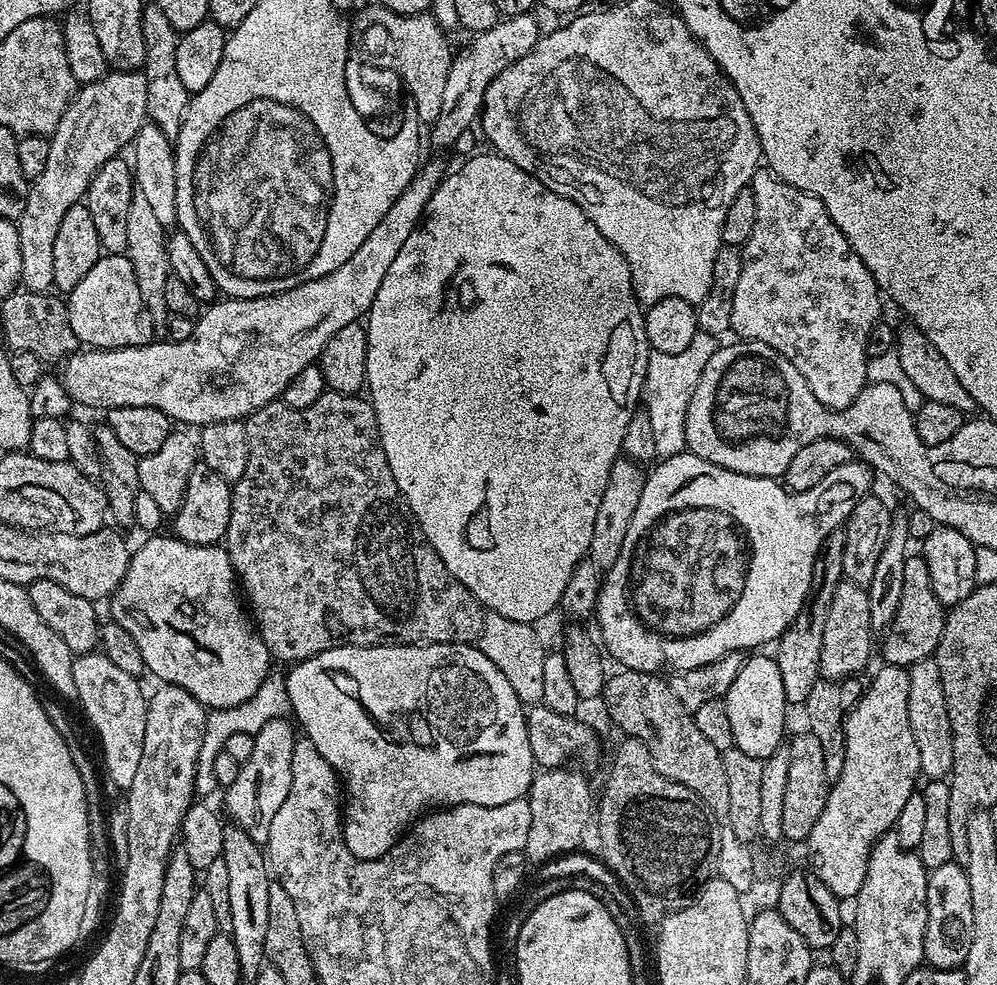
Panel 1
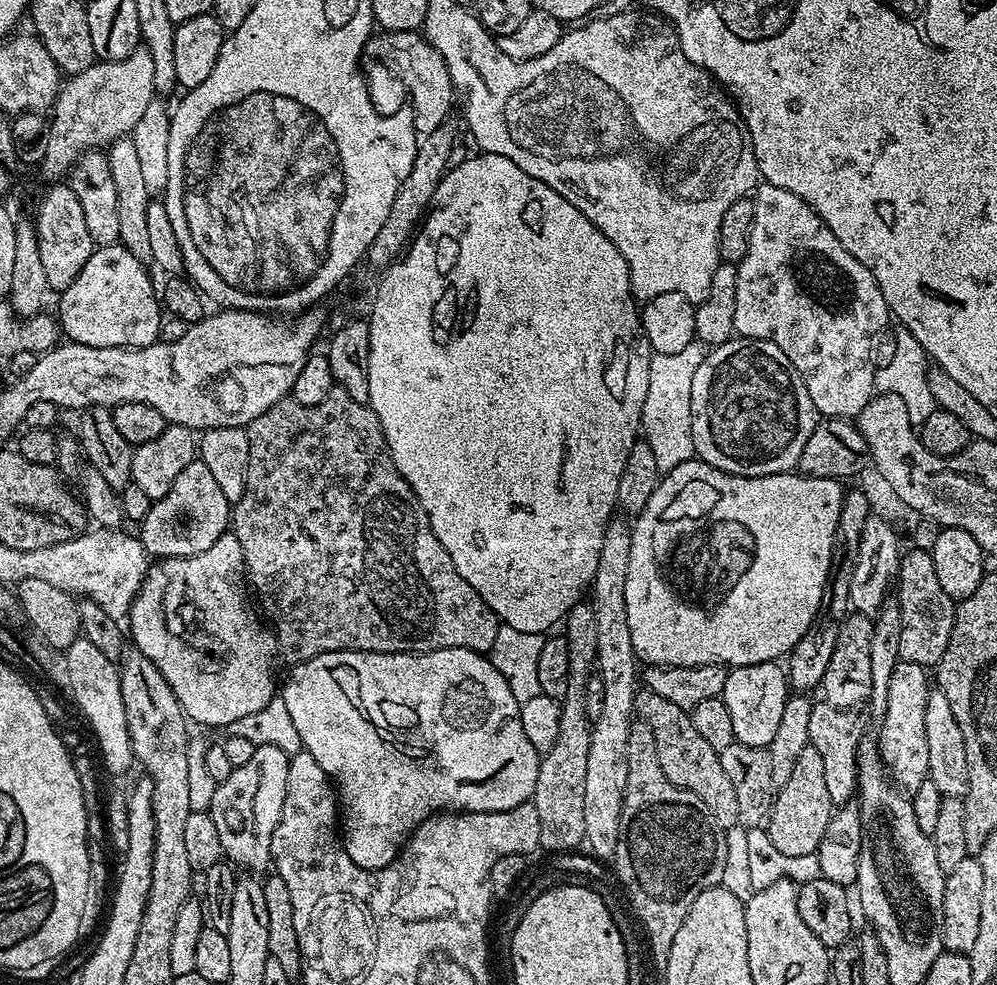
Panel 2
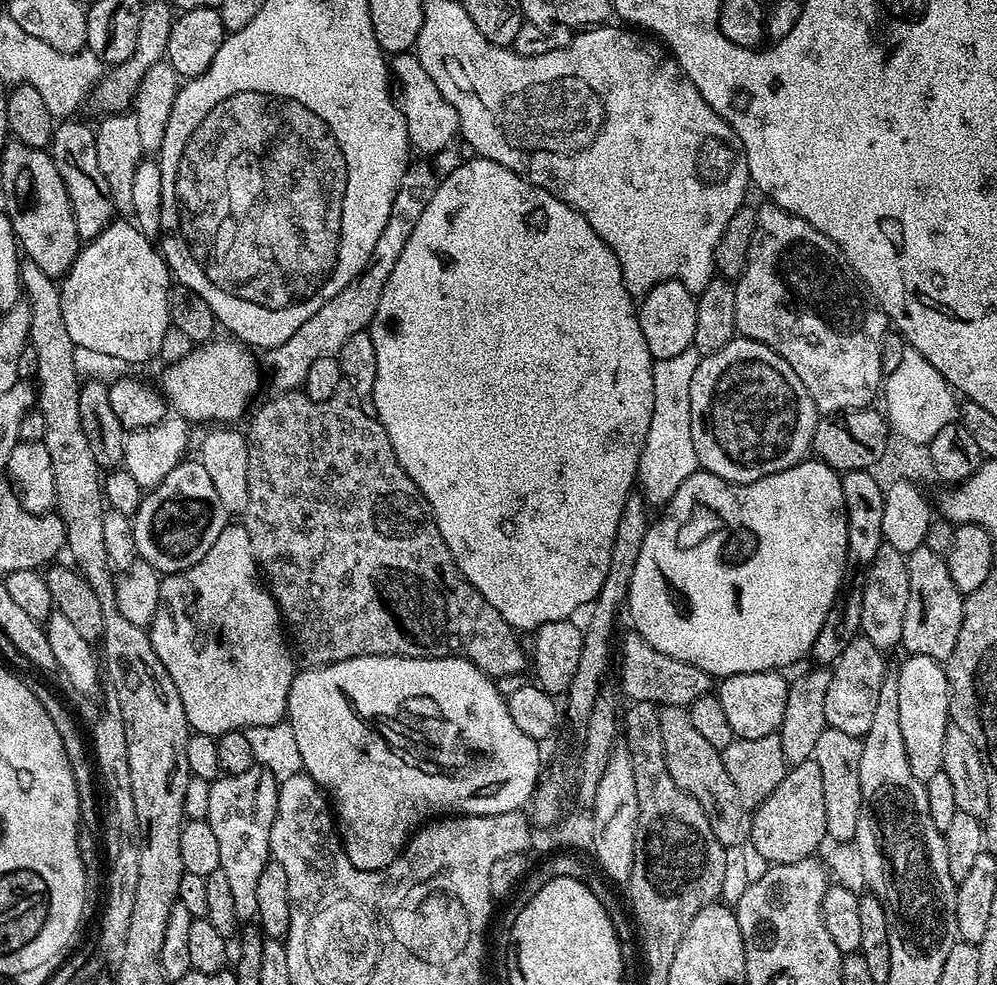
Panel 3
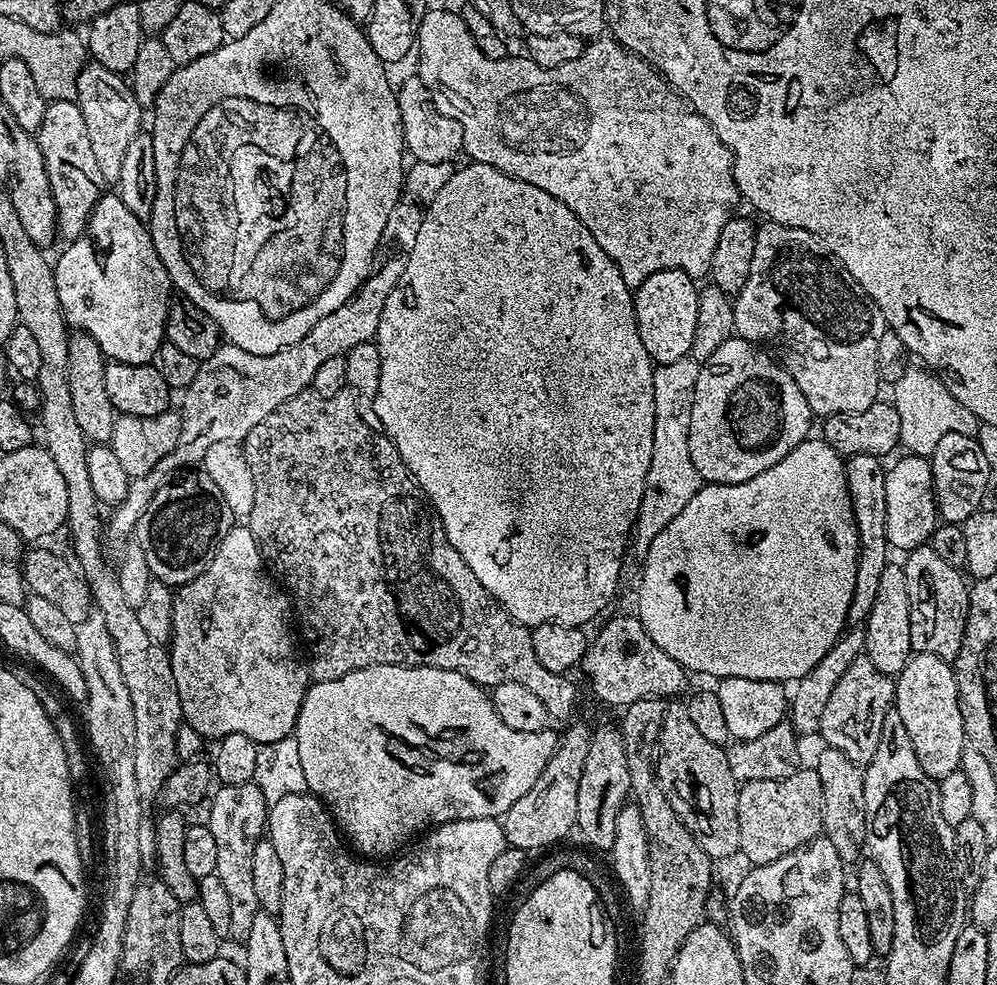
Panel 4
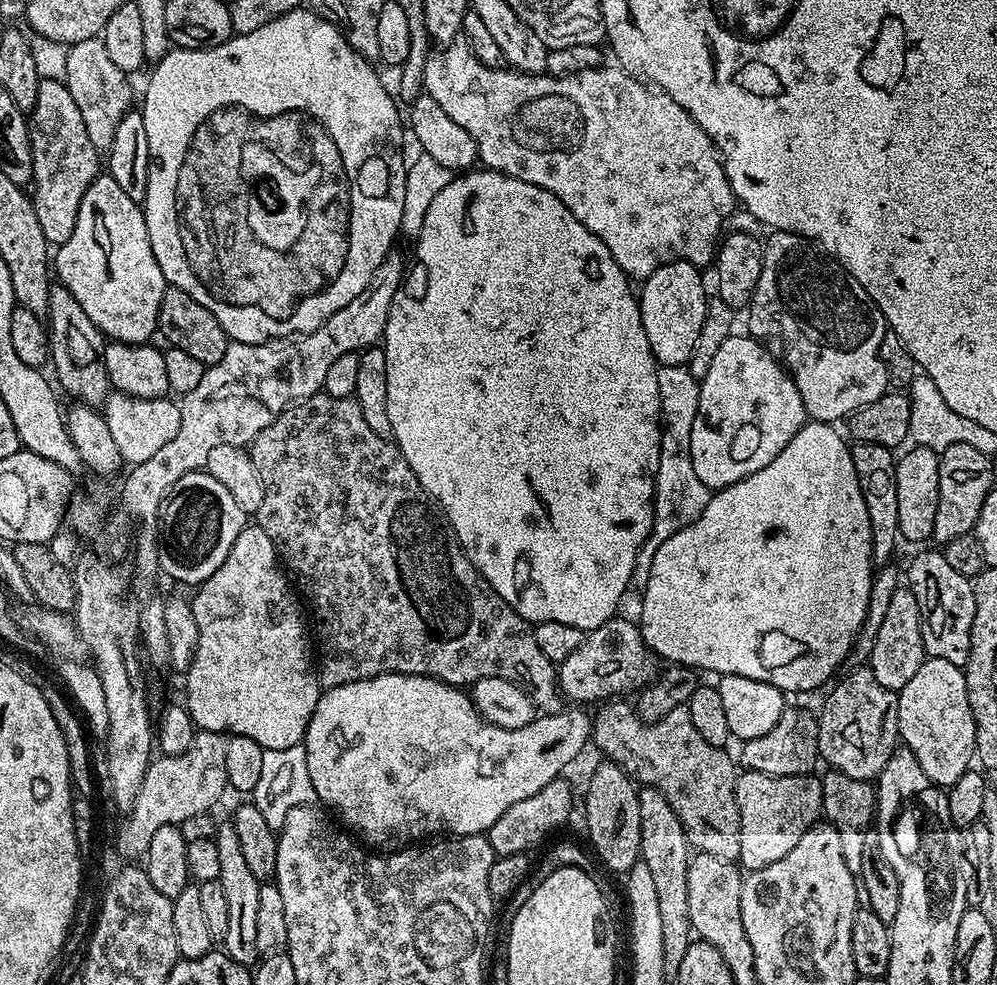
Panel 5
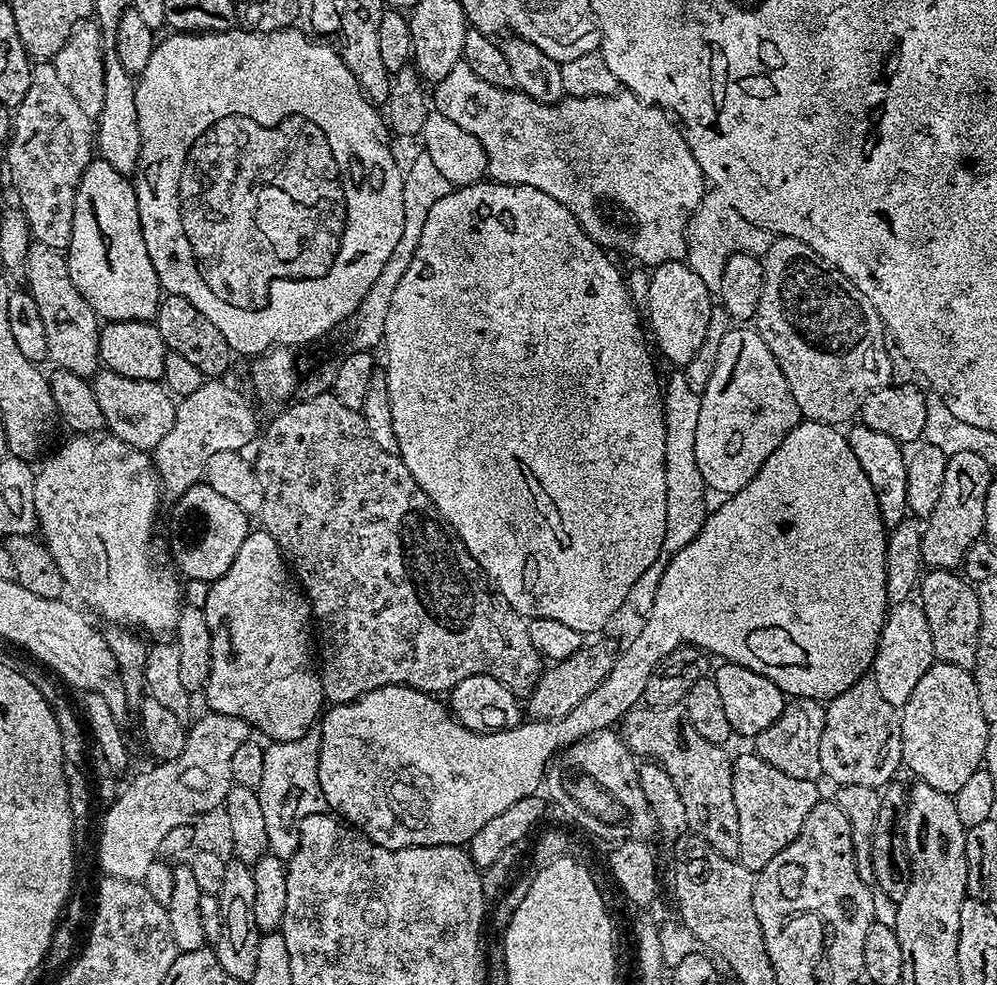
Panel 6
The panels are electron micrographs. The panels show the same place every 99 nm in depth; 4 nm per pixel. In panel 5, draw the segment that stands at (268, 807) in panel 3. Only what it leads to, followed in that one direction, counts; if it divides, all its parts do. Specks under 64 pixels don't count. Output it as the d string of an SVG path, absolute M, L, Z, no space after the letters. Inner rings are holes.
M224 822L224 825L214 833L214 839L218 846L218 859L221 867L219 882L222 890L226 890L226 903L228 903L228 925L226 925L226 938L222 942L222 948L234 962L252 966L257 963L261 955L256 941L258 938L256 912L261 881L256 880L253 872L249 870L246 857L242 854L242 842L231 822Z

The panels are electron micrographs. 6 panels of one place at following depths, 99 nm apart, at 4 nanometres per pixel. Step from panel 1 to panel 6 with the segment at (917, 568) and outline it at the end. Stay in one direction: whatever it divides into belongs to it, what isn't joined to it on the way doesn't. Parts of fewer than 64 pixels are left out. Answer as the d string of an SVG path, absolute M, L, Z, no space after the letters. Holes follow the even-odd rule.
M933 568L921 575L918 596L919 594L918 600L926 614L926 622L930 622L930 638L934 638L936 660L959 668L975 669L980 629L980 597L977 589L955 571Z

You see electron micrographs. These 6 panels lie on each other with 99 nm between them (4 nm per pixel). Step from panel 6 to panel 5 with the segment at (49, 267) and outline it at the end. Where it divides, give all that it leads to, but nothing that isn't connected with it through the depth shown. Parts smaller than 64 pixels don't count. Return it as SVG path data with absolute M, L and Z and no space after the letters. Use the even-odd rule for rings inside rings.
M59 282L53 283L50 289L46 329L50 368L56 371L57 380L73 396L71 398L73 401L99 409L110 391L104 361L106 337L98 330L98 326L94 326L94 322L90 322L86 310L78 306L74 294L70 294L70 290L66 290Z

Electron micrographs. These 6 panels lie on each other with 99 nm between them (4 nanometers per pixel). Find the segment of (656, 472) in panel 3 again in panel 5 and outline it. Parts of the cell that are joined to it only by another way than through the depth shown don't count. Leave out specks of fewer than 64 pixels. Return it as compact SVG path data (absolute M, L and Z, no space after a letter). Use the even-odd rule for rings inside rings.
M685 365L657 367L658 394L660 395L660 414L662 431L660 434L660 457L658 458L658 474L656 475L656 497L652 500L654 518L651 534L648 535L642 550L635 559L633 587L642 590L649 581L652 555L662 542L672 537L678 530L702 514L710 495L710 489L694 474L694 462L690 458L690 430L694 430L694 414L698 414L698 398L700 397L700 380Z

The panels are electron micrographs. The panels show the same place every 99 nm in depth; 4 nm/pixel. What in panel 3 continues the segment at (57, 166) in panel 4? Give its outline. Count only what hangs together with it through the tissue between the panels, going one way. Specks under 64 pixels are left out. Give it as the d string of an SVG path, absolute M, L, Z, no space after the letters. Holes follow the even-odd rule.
M68 118L57 123L52 130L50 151L53 162L58 166L58 174L62 174L81 241L98 238L98 234L102 234L106 226L112 223L117 210L112 201L110 185L98 166L98 146L93 125L83 124L80 118Z

